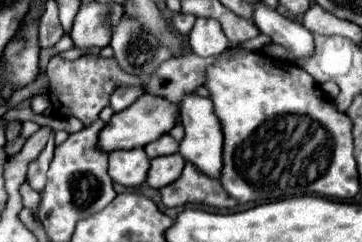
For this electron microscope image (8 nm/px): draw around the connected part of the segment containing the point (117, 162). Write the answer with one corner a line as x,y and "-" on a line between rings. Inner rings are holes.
132,148
132,150
114,150
108,154
108,174
114,182
138,188
148,174
150,160
144,152
144,148

